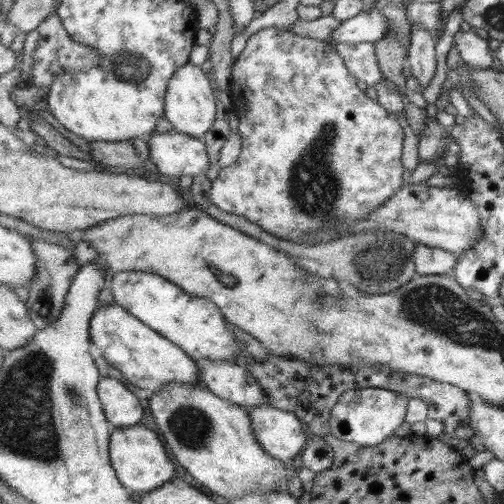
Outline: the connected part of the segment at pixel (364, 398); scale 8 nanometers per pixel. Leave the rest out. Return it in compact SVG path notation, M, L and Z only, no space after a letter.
M363 387L342 392L331 407L327 430L339 440L359 446L375 446L393 435L393 430L404 421L409 397L384 388Z

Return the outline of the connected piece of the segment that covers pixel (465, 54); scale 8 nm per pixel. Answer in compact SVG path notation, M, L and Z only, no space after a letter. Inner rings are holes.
M459 30L453 34L452 43L463 63L479 70L489 70L497 61L495 52L489 49L488 41L479 38L473 30L465 32Z

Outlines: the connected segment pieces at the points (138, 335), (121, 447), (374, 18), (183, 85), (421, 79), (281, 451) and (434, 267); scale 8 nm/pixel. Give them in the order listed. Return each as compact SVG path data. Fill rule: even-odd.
M120 304L99 306L90 327L90 338L102 350L104 360L150 396L161 392L165 385L201 385L201 370L191 355Z
M144 425L118 427L111 435L110 456L122 484L137 497L159 490L161 486L175 480L175 465L167 456L167 450L159 438L159 432L150 430Z
M376 8L369 12L359 12L353 18L340 22L331 33L330 41L341 43L375 43L385 37L387 20L379 14Z
M187 63L175 72L174 77L170 80L166 96L165 118L177 131L196 139L201 139L202 134L213 125L215 104L213 104L213 96L211 96L211 87L209 80L203 76L203 72L197 68L197 65Z
M412 24L410 26L411 44L407 50L407 62L410 66L411 76L415 78L419 92L427 86L433 72L435 72L435 52L436 42L429 36L427 30Z
M261 405L246 411L250 415L254 437L265 454L273 459L285 462L287 459L297 460L302 448L309 442L310 437L304 431L300 420L290 412L273 408L271 405Z
M419 245L413 249L414 271L420 275L443 275L451 270L457 258L440 248Z

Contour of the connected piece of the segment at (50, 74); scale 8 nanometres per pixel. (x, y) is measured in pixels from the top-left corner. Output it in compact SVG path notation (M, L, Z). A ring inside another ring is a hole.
M56 13L49 15L37 30L40 38L33 55L32 78L27 86L41 87L49 91L57 80L58 74L69 71L86 71L103 60L103 55L95 47L83 45L71 38L62 19Z

